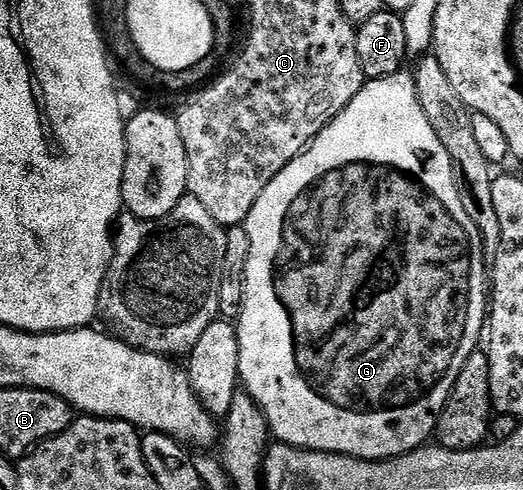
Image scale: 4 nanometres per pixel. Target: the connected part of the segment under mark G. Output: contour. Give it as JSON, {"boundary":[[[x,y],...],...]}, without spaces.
{"boundary":[[[401,71],[389,77],[373,77],[365,80],[362,91],[354,95],[354,99],[323,129],[312,141],[311,145],[299,153],[277,177],[269,183],[266,191],[258,195],[258,203],[254,203],[254,211],[250,211],[246,222],[250,235],[250,259],[244,272],[244,302],[238,318],[240,331],[240,384],[253,399],[262,407],[268,420],[271,436],[277,442],[294,445],[297,449],[317,449],[320,453],[344,453],[347,457],[360,457],[363,461],[382,461],[389,457],[401,457],[403,453],[411,453],[425,444],[427,437],[436,432],[436,420],[446,407],[450,391],[472,353],[477,352],[482,334],[486,329],[486,318],[490,308],[490,285],[486,280],[486,258],[484,244],[480,242],[478,227],[474,227],[474,219],[466,215],[466,207],[462,207],[462,195],[458,195],[458,187],[454,179],[454,167],[450,163],[450,155],[446,155],[446,147],[442,147],[442,139],[434,135],[434,127],[430,127],[430,119],[426,119],[426,111],[422,111],[422,103],[416,94],[416,79],[411,72]]]}

